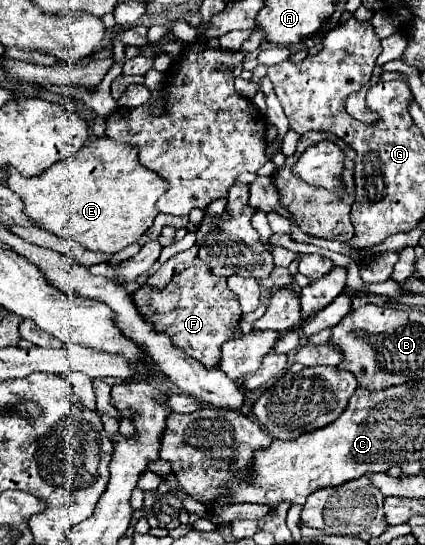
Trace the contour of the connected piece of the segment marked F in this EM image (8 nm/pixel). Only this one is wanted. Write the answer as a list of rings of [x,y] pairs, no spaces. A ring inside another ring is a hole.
[[[202,265],[174,273],[172,281],[164,289],[152,289],[146,283],[138,285],[132,293],[132,301],[140,317],[150,323],[154,331],[168,335],[178,349],[208,369],[220,363],[220,347],[224,341],[232,339],[234,327],[242,317],[238,297],[226,287],[226,279],[222,281]]]

